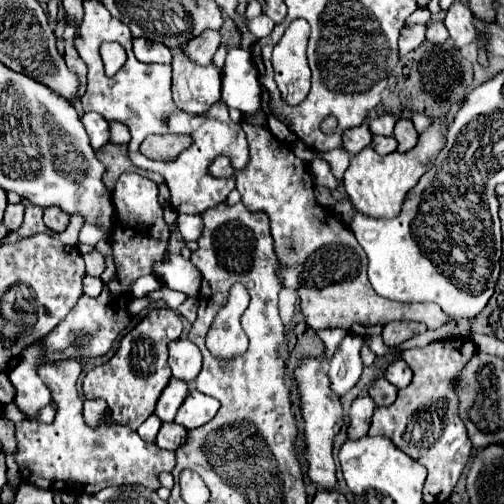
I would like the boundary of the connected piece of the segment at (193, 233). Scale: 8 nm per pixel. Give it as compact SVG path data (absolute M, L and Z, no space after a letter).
M179 214L177 228L179 228L183 240L197 240L203 230L203 220L199 214Z

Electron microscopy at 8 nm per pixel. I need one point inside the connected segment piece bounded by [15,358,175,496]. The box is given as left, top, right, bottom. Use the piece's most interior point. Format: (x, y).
(73, 457)

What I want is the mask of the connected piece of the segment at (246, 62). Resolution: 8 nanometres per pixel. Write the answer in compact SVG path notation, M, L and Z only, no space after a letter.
M231 48L221 74L221 100L229 108L237 108L247 116L263 112L263 90L257 80L257 68L247 50Z

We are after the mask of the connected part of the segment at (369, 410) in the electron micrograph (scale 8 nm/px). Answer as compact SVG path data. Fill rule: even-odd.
M359 396L351 404L349 428L347 428L349 438L361 438L361 436L365 436L369 432L373 410L375 410L375 402L369 396Z

